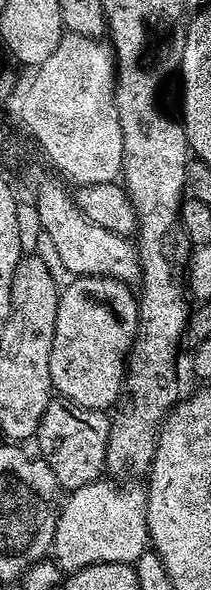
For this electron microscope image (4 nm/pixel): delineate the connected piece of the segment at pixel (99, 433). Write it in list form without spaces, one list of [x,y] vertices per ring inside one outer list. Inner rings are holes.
[[[60,396],[49,401],[43,412],[43,420],[39,420],[35,443],[39,457],[49,465],[62,491],[83,488],[83,484],[91,484],[102,477],[110,421],[108,413],[79,408],[79,404],[66,402]]]

